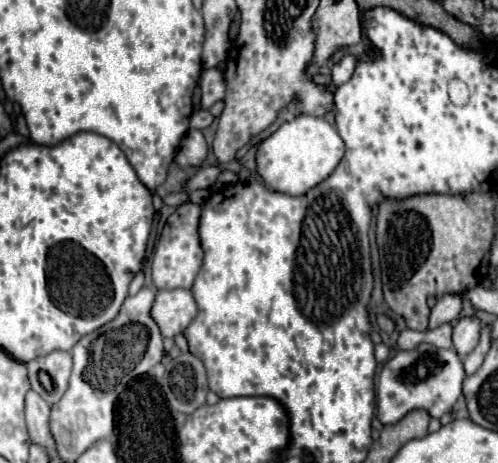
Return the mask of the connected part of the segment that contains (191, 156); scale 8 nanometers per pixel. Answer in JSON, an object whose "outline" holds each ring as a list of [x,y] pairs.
{"outline":[[[190,129],[186,133],[186,137],[182,139],[174,161],[178,163],[180,169],[190,169],[190,167],[200,167],[202,161],[206,159],[206,155],[208,155],[208,145],[204,141],[202,131]]]}

